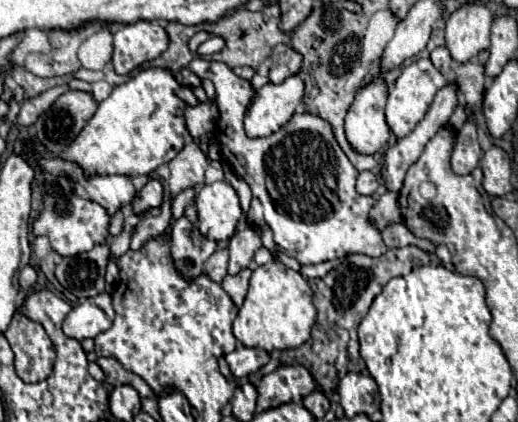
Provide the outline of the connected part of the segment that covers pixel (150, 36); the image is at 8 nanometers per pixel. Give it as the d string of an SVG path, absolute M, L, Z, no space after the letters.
M139 20L115 32L113 66L117 74L129 74L167 50L169 38L163 26Z

